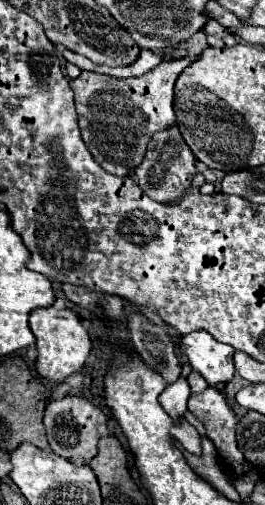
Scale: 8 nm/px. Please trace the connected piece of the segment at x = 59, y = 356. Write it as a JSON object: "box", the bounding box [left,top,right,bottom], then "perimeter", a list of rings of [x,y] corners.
{"box":[29,306,91,382],"perimeter":[[[47,306],[47,308],[39,308],[39,310],[31,312],[29,326],[37,338],[35,344],[39,348],[39,356],[37,356],[35,364],[37,364],[37,372],[41,376],[45,376],[53,382],[63,382],[67,376],[81,370],[81,366],[85,364],[85,360],[91,352],[91,340],[77,314],[59,312],[57,308]]]}

